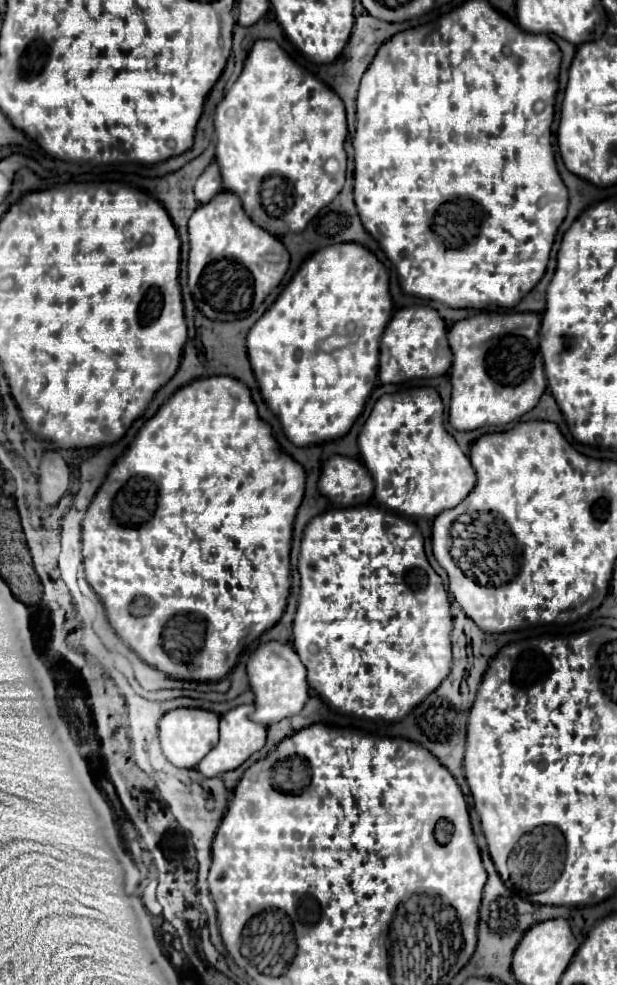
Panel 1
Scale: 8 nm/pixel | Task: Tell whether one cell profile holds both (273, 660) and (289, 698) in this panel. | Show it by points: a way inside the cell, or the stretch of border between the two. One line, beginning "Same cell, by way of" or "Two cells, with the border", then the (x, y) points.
Same cell, by way of (287, 679)

